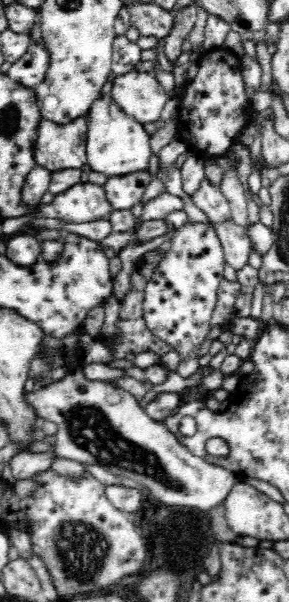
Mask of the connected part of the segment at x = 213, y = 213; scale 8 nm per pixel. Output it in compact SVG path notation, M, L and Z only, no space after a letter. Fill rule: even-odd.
M204 177L198 189L190 195L196 207L199 207L206 213L210 222L214 223L230 218L228 201L222 196L219 187L211 182L211 179Z

